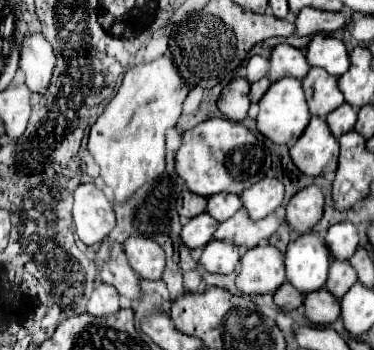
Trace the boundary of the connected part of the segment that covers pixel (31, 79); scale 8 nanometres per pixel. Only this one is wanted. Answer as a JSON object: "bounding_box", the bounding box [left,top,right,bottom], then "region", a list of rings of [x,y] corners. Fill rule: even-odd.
{"bounding_box":[19,35,55,95],"region":[[[43,35],[25,37],[19,69],[23,71],[25,83],[31,89],[31,93],[37,93],[37,95],[47,93],[53,65],[55,65],[55,55],[47,39]]]}

